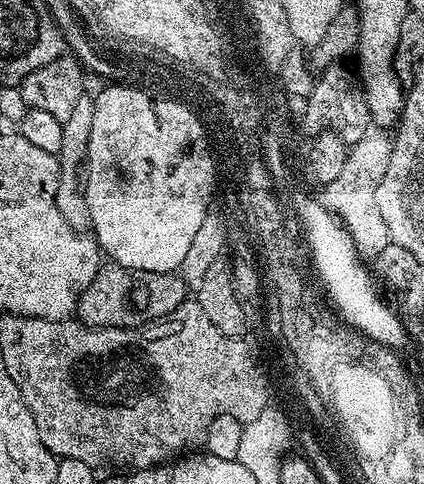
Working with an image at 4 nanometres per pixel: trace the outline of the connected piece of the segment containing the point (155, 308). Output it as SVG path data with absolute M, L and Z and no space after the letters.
M108 262L101 265L94 280L79 298L75 315L85 326L93 329L143 326L169 315L187 301L186 289L188 286L183 277L171 271L146 272L145 269L128 269Z

